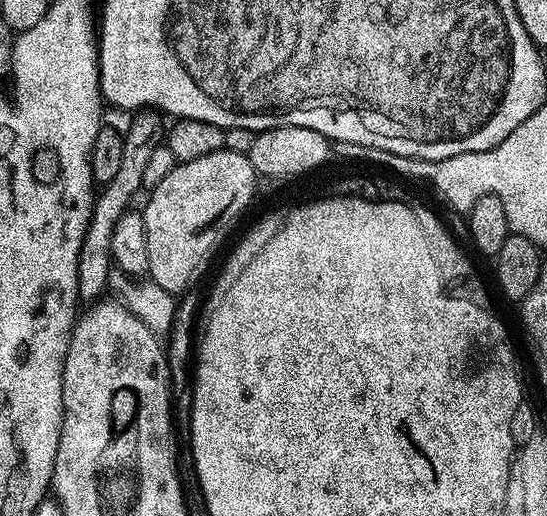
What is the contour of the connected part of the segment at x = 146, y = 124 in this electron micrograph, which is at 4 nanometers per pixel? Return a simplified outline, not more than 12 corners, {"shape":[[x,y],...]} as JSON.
{"shape":[[156,114],[130,118],[124,161],[100,189],[79,252],[78,296],[95,299],[113,269],[112,229],[142,188]]}

